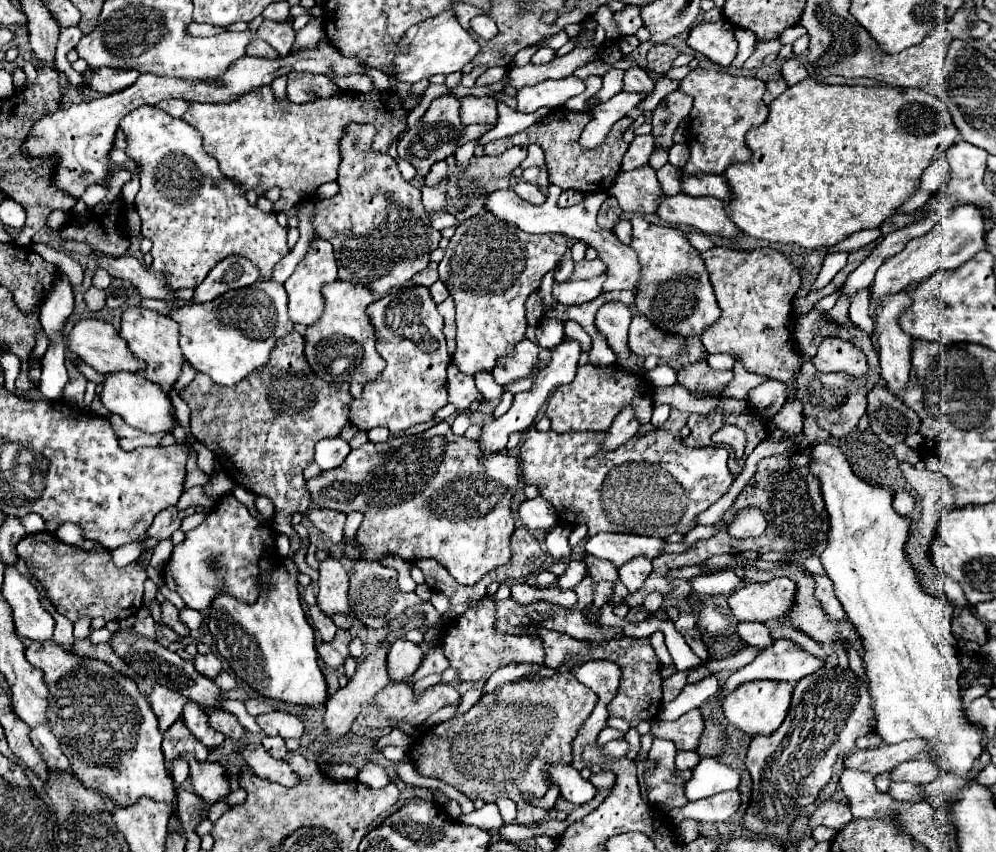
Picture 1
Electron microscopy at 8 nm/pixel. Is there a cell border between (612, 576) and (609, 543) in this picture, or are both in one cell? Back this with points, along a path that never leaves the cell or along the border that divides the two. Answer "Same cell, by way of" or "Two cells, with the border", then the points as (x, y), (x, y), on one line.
Two cells, with the border (586, 553), (595, 556), (596, 558), (613, 562), (618, 567)

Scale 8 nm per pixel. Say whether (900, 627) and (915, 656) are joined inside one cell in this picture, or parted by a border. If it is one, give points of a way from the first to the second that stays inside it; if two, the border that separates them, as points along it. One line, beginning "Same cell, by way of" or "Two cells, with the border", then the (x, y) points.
Same cell, by way of (915, 636)

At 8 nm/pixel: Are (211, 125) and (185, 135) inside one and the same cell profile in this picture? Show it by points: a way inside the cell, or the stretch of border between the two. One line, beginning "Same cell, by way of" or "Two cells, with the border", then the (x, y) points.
Two cells, with the border (182, 119), (202, 135), (203, 147), (210, 156), (213, 156), (218, 161), (222, 174), (226, 178), (233, 180), (245, 193)

